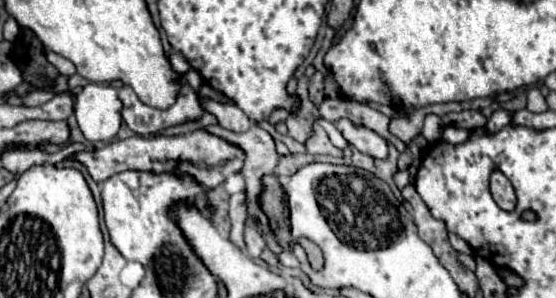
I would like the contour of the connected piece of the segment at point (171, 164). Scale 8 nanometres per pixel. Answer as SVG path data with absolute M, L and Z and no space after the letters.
M196 130L196 132L190 132L186 136L132 136L132 138L126 138L126 140L116 140L116 142L110 142L108 146L104 148L96 148L92 152L76 152L72 158L76 158L80 164L84 164L90 172L90 176L100 184L104 182L106 178L118 174L118 172L124 172L124 170L148 170L148 172L178 172L178 174L190 174L194 176L206 190L212 190L216 188L220 182L224 182L230 174L238 172L244 164L244 152L240 148L234 148L234 144L210 134L208 130Z

